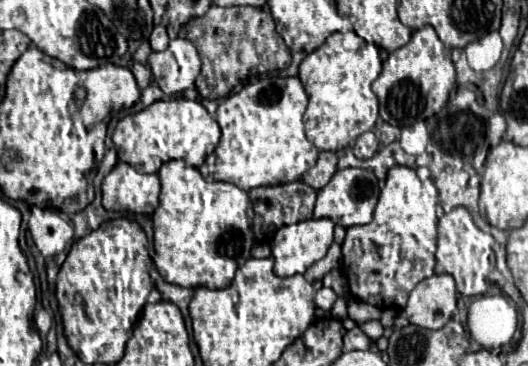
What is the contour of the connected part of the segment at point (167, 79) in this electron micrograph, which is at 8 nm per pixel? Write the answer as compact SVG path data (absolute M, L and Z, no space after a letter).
M188 39L170 41L166 51L152 53L148 63L154 73L154 81L166 95L186 91L194 85L196 75L200 75L200 57Z

